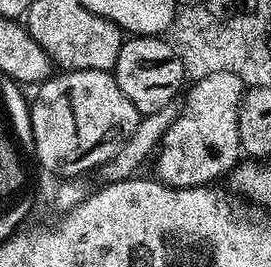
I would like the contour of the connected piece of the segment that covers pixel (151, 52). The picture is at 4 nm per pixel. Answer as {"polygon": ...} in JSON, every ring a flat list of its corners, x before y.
{"polygon":[[160,35,126,39,119,50,115,75,119,90,123,90,123,94,131,98,131,102,142,114,158,112,163,110,163,106,174,103,182,95,183,85,187,80,183,62,176,56,172,43]]}

